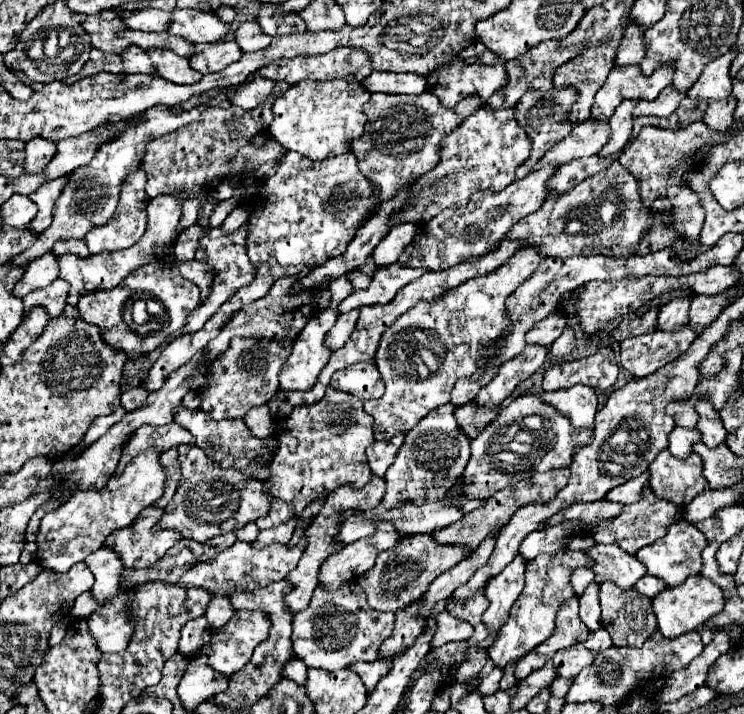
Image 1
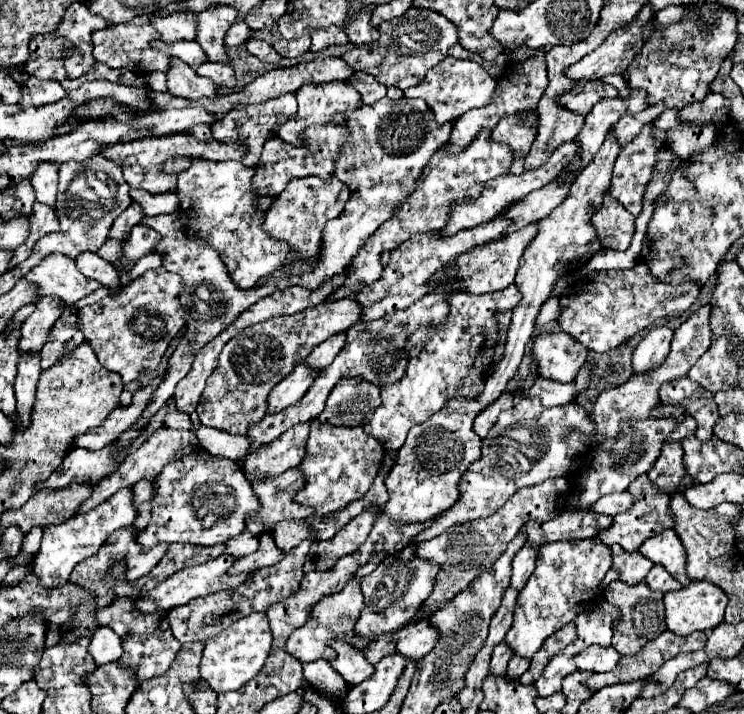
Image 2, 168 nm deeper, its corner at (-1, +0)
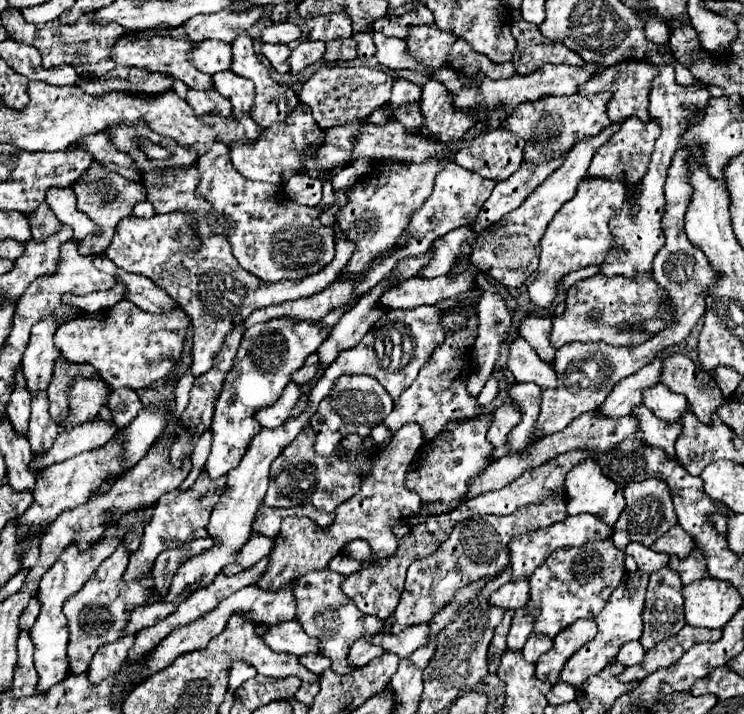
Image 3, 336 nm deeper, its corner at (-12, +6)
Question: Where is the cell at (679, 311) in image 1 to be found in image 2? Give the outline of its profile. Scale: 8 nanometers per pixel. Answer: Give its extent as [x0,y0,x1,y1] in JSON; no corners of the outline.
[633,325,675,373]

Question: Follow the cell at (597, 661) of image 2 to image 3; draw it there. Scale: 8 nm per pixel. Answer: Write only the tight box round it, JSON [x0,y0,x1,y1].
[616,641,646,667]

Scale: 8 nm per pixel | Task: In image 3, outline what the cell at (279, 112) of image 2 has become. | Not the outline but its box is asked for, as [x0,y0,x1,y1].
[230,105,324,187]

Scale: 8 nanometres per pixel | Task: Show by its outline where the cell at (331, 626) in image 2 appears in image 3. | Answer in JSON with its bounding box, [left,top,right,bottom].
[264,619,318,657]

